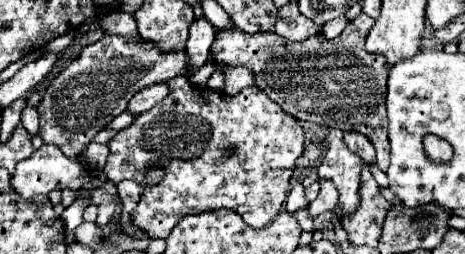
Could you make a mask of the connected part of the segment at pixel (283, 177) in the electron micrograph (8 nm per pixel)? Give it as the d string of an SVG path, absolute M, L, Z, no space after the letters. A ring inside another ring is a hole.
M175 76L165 82L169 94L165 100L155 104L151 110L137 114L131 126L119 130L109 142L109 156L103 172L113 184L133 180L143 186L143 194L139 198L137 208L131 212L131 220L137 228L149 232L151 238L167 238L169 232L177 226L177 222L187 214L201 214L209 210L229 208L237 212L245 224L251 228L263 228L271 224L281 206L287 200L287 192L291 186L291 178L295 172L297 158L303 154L305 132L299 122L281 110L261 88L245 88L237 96L219 94L207 86L199 88L189 84L187 76ZM225 148L235 148L235 152L225 158ZM151 168L161 168L165 174L161 182L149 186L145 176Z

